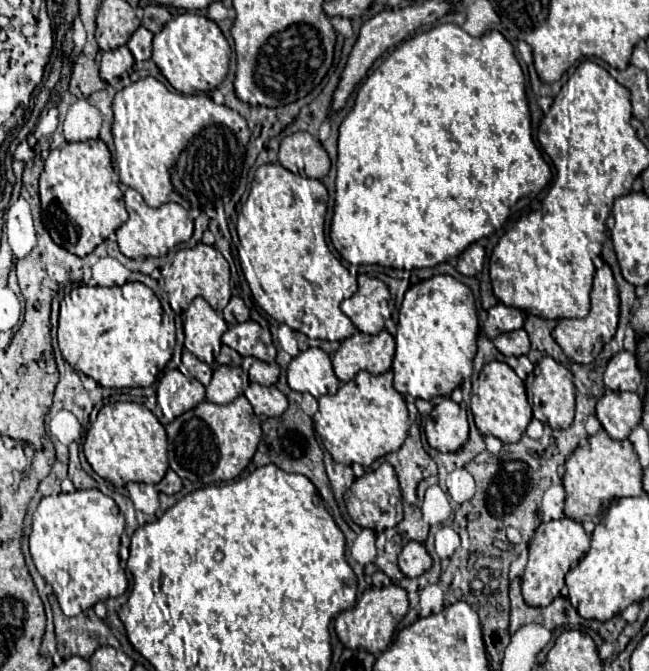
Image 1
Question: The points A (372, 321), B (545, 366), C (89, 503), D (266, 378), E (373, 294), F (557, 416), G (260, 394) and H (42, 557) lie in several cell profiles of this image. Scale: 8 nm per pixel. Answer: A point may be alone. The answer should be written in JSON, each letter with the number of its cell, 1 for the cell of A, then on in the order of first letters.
{"A":1,"B":2,"C":3,"D":4,"E":1,"F":2,"G":5,"H":3}

